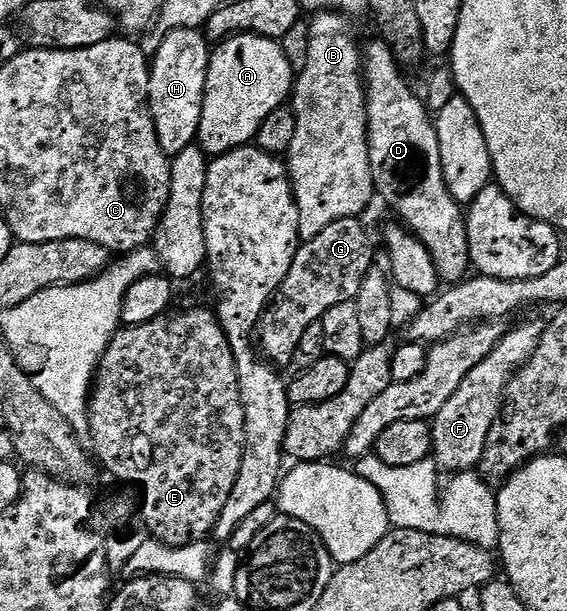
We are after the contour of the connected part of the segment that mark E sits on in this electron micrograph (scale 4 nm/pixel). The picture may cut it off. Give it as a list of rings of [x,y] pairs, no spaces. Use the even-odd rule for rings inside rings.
[[[193,305],[190,309],[176,309],[145,323],[118,328],[113,338],[109,340],[101,362],[97,365],[95,380],[91,386],[88,408],[89,432],[87,434],[88,440],[93,440],[91,453],[99,462],[100,468],[104,472],[106,469],[115,480],[122,481],[125,485],[134,485],[141,492],[141,501],[139,500],[141,520],[156,540],[170,546],[205,541],[212,534],[219,515],[223,511],[223,503],[227,503],[227,495],[231,495],[231,487],[235,487],[235,479],[239,475],[239,463],[243,463],[243,451],[245,450],[245,408],[243,399],[239,395],[239,379],[231,343],[225,337],[221,320],[217,318],[212,308],[204,309],[201,305]]]

